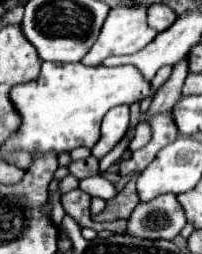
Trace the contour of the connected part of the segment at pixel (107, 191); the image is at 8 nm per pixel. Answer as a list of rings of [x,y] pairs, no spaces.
[[[93,175],[89,179],[83,179],[79,183],[79,187],[89,193],[91,197],[101,197],[103,201],[109,201],[117,195],[117,189],[113,187],[113,183],[109,179],[105,179],[103,175]]]

